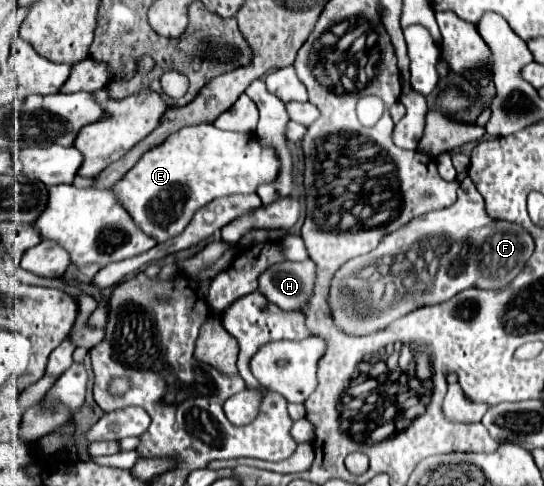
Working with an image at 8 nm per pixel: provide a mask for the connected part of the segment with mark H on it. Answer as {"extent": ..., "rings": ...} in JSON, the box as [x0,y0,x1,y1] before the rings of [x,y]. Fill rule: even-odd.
{"extent":[260,259,316,311],"rings":[[[312,259],[294,263],[284,261],[282,265],[270,267],[262,273],[260,293],[284,311],[302,311],[314,293],[316,263]]]}

